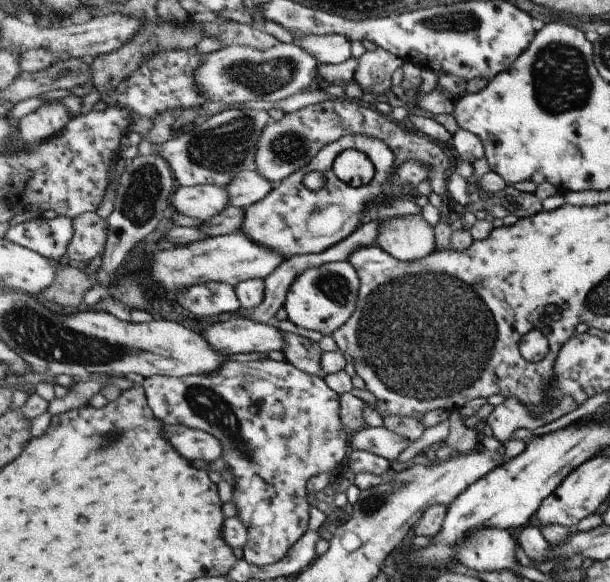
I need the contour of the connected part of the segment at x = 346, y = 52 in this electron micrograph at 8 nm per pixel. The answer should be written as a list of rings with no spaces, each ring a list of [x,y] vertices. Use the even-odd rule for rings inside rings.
[[[306,35],[301,46],[323,64],[343,64],[353,57],[351,41],[343,35]]]

